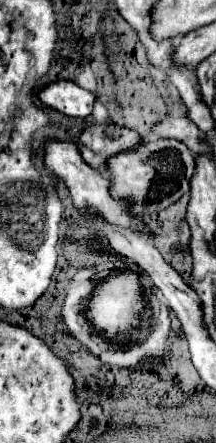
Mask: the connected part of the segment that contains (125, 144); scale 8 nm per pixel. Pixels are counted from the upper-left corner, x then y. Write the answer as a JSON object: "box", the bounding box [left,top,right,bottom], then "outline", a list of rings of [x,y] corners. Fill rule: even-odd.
{"box":[79,123,141,171],"outline":[[[103,123],[103,125],[91,125],[83,131],[79,137],[79,151],[83,159],[99,169],[107,171],[107,159],[129,151],[141,143],[141,137],[137,131],[123,127],[123,125],[113,125],[113,123]]]}

